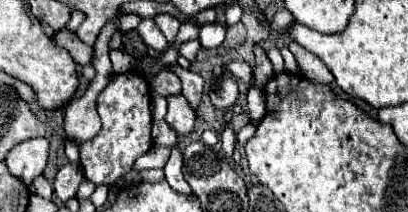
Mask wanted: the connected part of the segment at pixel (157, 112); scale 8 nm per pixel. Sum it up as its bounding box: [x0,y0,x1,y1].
[151,96,167,120]

